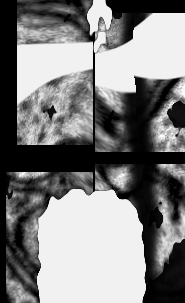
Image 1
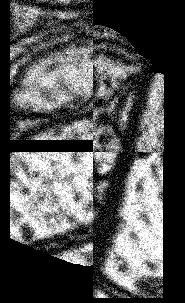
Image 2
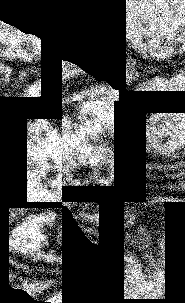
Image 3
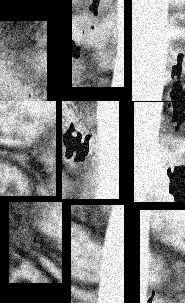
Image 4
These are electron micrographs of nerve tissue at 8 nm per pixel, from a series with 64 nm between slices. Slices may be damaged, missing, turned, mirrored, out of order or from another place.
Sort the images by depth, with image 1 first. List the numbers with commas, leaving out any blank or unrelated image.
1, 2, 3, 4

